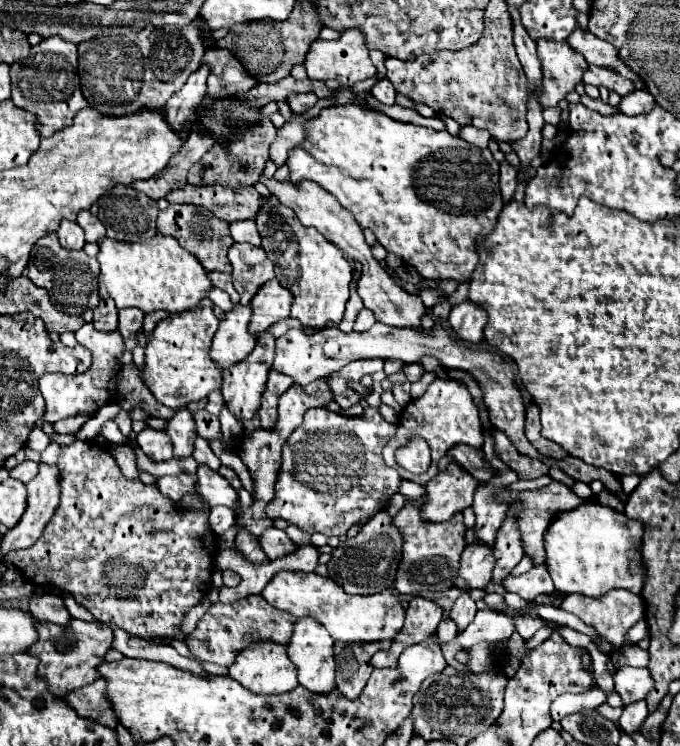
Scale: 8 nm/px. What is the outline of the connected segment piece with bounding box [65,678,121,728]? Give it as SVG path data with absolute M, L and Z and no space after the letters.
M99 678L97 682L83 686L81 690L73 690L73 694L67 694L65 700L77 710L77 714L85 718L97 718L101 724L115 728L121 722L107 698L107 684L109 682L105 682L105 678Z

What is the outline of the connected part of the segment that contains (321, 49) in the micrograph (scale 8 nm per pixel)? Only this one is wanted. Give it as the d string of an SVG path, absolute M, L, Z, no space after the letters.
M357 28L343 30L337 40L315 40L307 52L303 66L311 80L329 80L331 78L331 80L337 80L341 86L353 86L355 82L375 76L375 66L369 58L369 48L365 44L365 36Z

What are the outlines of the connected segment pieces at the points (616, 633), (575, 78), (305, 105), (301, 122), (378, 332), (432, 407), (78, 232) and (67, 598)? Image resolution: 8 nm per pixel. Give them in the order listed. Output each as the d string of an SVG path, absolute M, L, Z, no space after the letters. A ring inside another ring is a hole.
M613 590L613 594L605 594L605 598L585 598L583 594L569 594L563 600L561 608L565 612L579 616L587 626L595 628L597 636L601 640L607 640L613 646L613 652L627 648L627 646L633 646L627 642L627 630L645 618L643 598L637 594L629 594L629 590Z
M537 40L537 56L541 60L541 88L533 92L541 108L557 106L581 82L587 70L585 58L575 54L567 42Z
M305 92L305 94L289 94L287 102L291 106L291 110L295 114L305 114L309 108L313 108L317 104L317 96L313 92Z
M297 116L297 118L285 122L285 126L277 130L277 138L275 138L275 142L271 144L271 148L269 148L269 158L271 158L277 166L283 166L283 164L287 162L287 152L291 152L291 150L293 150L295 146L299 146L301 142L305 142L305 136L307 136L305 124L307 124L307 122L309 122L309 120Z
M437 320L435 326L431 330L425 330L423 326L413 328L393 328L393 326L385 326L381 322L375 322L375 326L363 334L359 332L341 332L339 328L325 328L321 332L315 334L305 334L303 330L289 330L287 334L283 334L281 338L277 338L277 350L275 350L275 360L273 360L273 368L277 372L283 372L287 376L291 376L297 384L305 386L317 378L329 376L337 370L341 370L345 364L353 362L353 360L361 360L361 358L397 358L403 360L405 364L411 362L419 362L423 356L433 356L437 358L445 368L459 368L459 370L467 370L477 384L483 390L483 400L485 406L489 410L489 418L491 424L497 430L505 430L505 434L509 434L509 438L513 438L513 444L517 446L517 450L521 450L523 454L527 454L529 458L539 458L545 460L547 466L559 466L565 474L569 474L571 478L589 484L591 480L601 480L605 490L615 494L621 502L625 502L625 498L629 498L623 488L619 478L605 470L605 468L595 468L589 466L573 456L567 456L563 460L553 460L553 458L545 458L537 452L537 448L527 440L525 436L525 404L523 404L523 394L515 382L515 372L513 366L499 354L493 350L473 350L469 346L465 346L461 340L453 338L447 328Z
M437 378L435 382L429 384L427 392L417 398L417 400L411 400L403 412L401 412L401 422L399 422L399 428L397 428L397 434L393 436L393 440L389 440L389 444L385 446L383 450L383 458L389 466L393 466L401 478L405 480L415 480L415 482L429 482L431 478L437 476L437 462L441 460L441 456L445 454L445 450L449 450L449 446L455 446L455 444L469 444L469 446L475 446L475 448L481 448L481 420L479 420L479 410L467 390L467 386L459 380L453 380L453 378ZM413 434L419 434L425 438L425 442L429 444L431 448L431 466L427 472L423 474L411 474L407 472L405 468L401 468L395 460L395 452L399 450L399 446L407 444L409 442L409 436Z
M61 220L57 236L61 246L65 246L67 250L81 250L85 244L85 232L77 222L71 222L71 220Z
M64 592L63 600L72 618L81 619L86 622L97 622L93 615L84 606L78 605L73 596L68 592Z

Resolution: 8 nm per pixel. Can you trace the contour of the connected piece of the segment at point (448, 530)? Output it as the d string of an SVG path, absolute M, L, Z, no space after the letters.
M413 502L411 506L405 504L393 518L393 522L397 522L397 526L401 526L401 532L405 534L405 550L395 582L399 594L417 596L425 592L447 592L449 588L453 588L461 552L465 548L467 526L463 522L463 514L455 514L447 522L427 522L421 520L421 510L423 510L421 502Z

